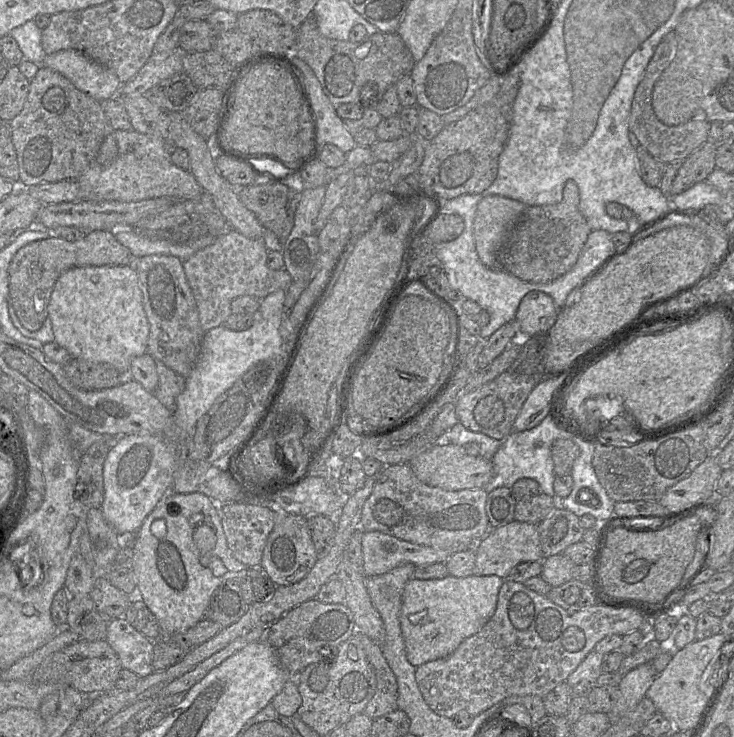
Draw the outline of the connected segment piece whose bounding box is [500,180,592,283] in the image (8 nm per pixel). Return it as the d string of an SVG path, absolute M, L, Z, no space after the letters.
M568 180L561 202L526 206L509 240L500 248L500 267L521 280L533 283L549 283L570 271L592 231L578 205L578 185L574 180Z

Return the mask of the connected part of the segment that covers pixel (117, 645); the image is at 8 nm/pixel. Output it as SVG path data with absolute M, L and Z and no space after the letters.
M125 618L109 620L105 640L116 652L123 669L134 672L140 678L154 672L155 642L141 634Z

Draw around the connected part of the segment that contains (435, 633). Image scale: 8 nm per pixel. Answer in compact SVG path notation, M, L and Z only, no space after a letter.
M471 575L443 579L420 580L411 578L404 586L400 611L400 626L406 646L408 661L414 666L445 658L468 637L479 632L496 611L498 593L504 583L497 575Z

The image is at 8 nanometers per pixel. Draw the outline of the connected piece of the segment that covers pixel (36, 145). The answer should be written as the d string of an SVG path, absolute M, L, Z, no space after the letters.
M39 67L37 74L30 81L30 89L22 111L9 122L17 154L19 181L27 187L47 182L76 180L95 163L102 142L111 132L100 101L77 89L61 73L49 67Z

